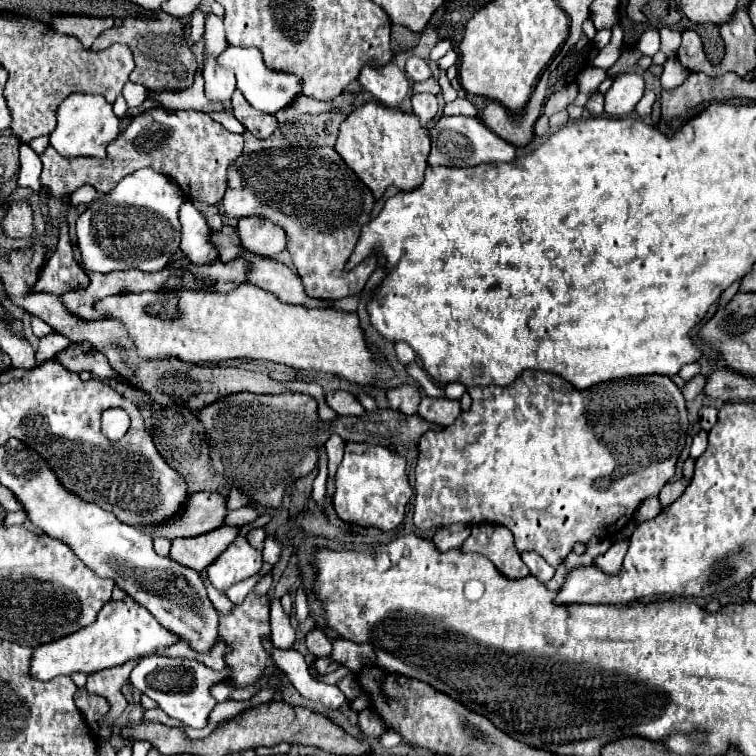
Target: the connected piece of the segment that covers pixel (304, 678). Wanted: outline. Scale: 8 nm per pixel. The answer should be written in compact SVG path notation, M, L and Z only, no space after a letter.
M265 639L265 649L271 651L271 655L273 655L277 667L283 671L285 679L287 679L305 699L323 703L325 707L331 707L331 709L337 709L337 707L341 707L341 705L345 703L345 695L339 691L339 687L321 683L321 681L315 681L315 679L309 675L309 665L307 665L305 657L303 657L299 651L295 651L295 649L289 649L289 651L275 649L269 639Z

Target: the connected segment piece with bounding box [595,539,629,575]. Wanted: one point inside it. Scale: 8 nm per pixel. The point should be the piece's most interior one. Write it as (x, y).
(610, 562)

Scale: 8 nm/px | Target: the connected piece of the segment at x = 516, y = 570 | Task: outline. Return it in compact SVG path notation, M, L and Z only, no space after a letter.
M495 523L475 525L467 541L461 545L461 551L485 555L507 579L523 579L529 575L529 569L525 567L515 549L513 533L503 525Z

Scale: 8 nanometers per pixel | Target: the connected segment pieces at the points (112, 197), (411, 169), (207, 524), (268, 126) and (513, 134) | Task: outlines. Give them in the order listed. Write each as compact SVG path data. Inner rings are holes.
M139 169L127 177L123 177L111 193L101 195L93 201L85 213L77 219L77 245L81 249L81 267L97 273L111 273L123 269L141 269L141 271L161 271L179 251L181 243L181 221L179 207L185 203L185 195L181 187L153 169Z
M365 103L341 123L335 149L371 189L373 197L379 199L379 193L385 193L389 185L395 185L401 191L411 191L423 183L431 139L417 121L417 115L379 103Z
M213 491L193 493L183 509L181 515L167 521L165 525L157 529L143 529L151 537L167 537L167 539L179 539L179 537L197 537L203 533L209 533L223 525L227 517L227 497Z
M241 91L233 93L233 103L231 105L233 105L233 115L243 123L243 127L247 131L251 131L259 139L269 137L277 129L277 125L279 125L279 121L273 115L267 115L263 111L253 109L245 101L245 97L241 95Z
M547 71L537 81L537 87L521 115L513 115L505 111L505 107L501 107L501 103L495 101L485 107L483 123L511 145L525 147L533 139L533 123L541 115L545 103L545 91L547 91Z

